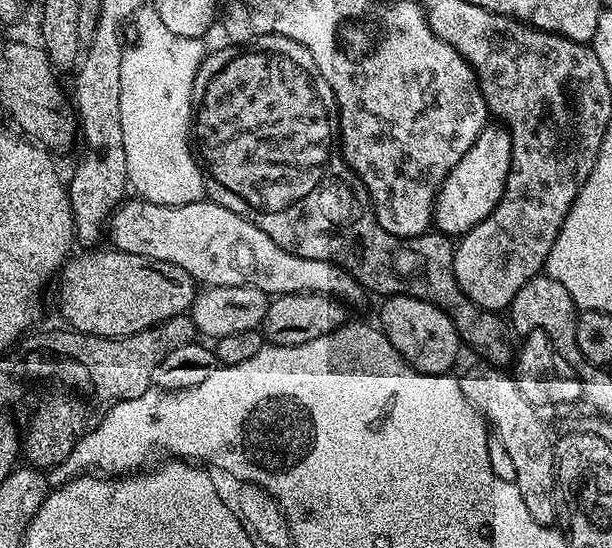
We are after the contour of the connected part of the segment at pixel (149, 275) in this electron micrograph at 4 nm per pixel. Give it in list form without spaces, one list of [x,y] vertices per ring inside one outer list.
[[[106,249],[92,254],[76,253],[63,263],[57,275],[59,310],[70,329],[96,338],[124,338],[190,309],[197,284],[179,265],[124,250]]]

